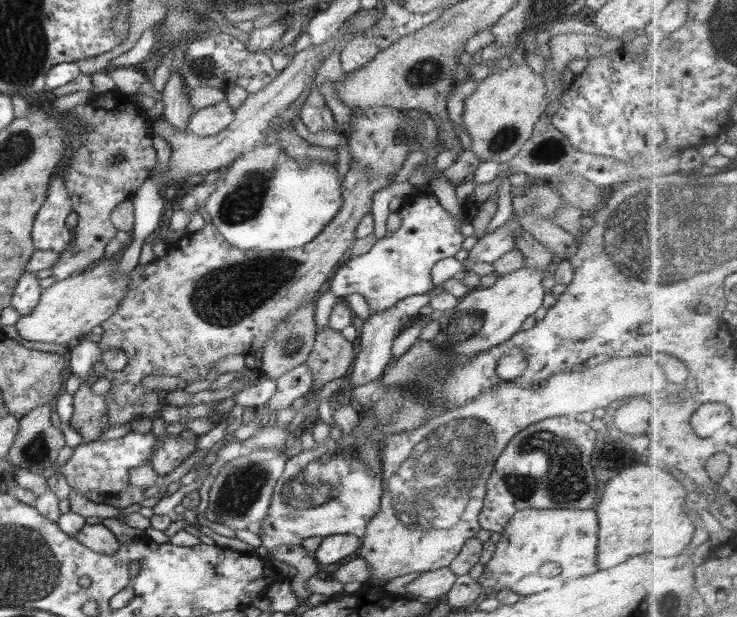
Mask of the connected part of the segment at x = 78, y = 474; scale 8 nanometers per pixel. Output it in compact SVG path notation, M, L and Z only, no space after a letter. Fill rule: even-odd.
M149 430L142 434L128 432L125 436L112 440L78 443L73 446L73 455L66 464L55 466L54 469L64 476L70 488L74 487L83 496L86 496L89 490L97 490L107 497L119 494L130 484L130 470L150 462L158 438L154 432Z

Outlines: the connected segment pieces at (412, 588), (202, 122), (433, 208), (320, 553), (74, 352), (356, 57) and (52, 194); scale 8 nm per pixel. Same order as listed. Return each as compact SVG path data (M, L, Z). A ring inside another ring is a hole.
M438 568L422 573L408 583L405 588L408 593L424 598L440 598L440 596L443 598L454 586L456 578L456 574L450 568Z
M227 99L208 108L198 109L190 116L187 124L188 132L198 136L210 136L221 133L235 119Z
M414 192L406 196L398 214L402 223L392 236L377 239L366 254L343 261L328 282L338 299L354 293L364 296L371 315L385 312L412 296L434 290L436 284L431 275L433 267L444 258L454 257L462 250L465 239L460 224L466 223L467 217L461 220L454 218L432 192Z
M353 534L330 535L323 537L322 543L318 546L315 559L321 566L332 564L350 554L354 554L360 547L361 539Z
M88 336L73 343L68 353L67 366L70 366L71 374L84 382L88 376L92 376L93 366L102 360L103 352Z
M396 1L390 8L380 7L384 11L382 18L377 20L377 23L370 29L366 29L364 32L356 35L345 47L342 47L340 52L340 63L342 63L343 72L347 75L358 72L364 68L366 64L369 64L374 56L382 50L386 50L390 44L412 34L412 32L418 32L420 28L424 28L426 24L436 20L440 14L444 14L444 10L450 8L448 5L446 8L438 7L426 14L412 13L406 8L400 6Z
M54 174L50 180L50 186L48 186L48 192L46 192L46 200L40 206L33 222L31 237L36 249L63 253L68 248L72 242L73 230L66 226L66 217L72 211L72 201L68 190L66 190L64 180L61 174Z

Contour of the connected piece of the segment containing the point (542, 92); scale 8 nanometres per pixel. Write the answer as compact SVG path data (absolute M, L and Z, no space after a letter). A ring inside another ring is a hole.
M513 62L508 70L497 69L478 83L476 90L462 102L462 120L471 136L470 150L481 161L504 163L514 158L532 136L534 124L549 106L543 76L534 74L526 63Z

